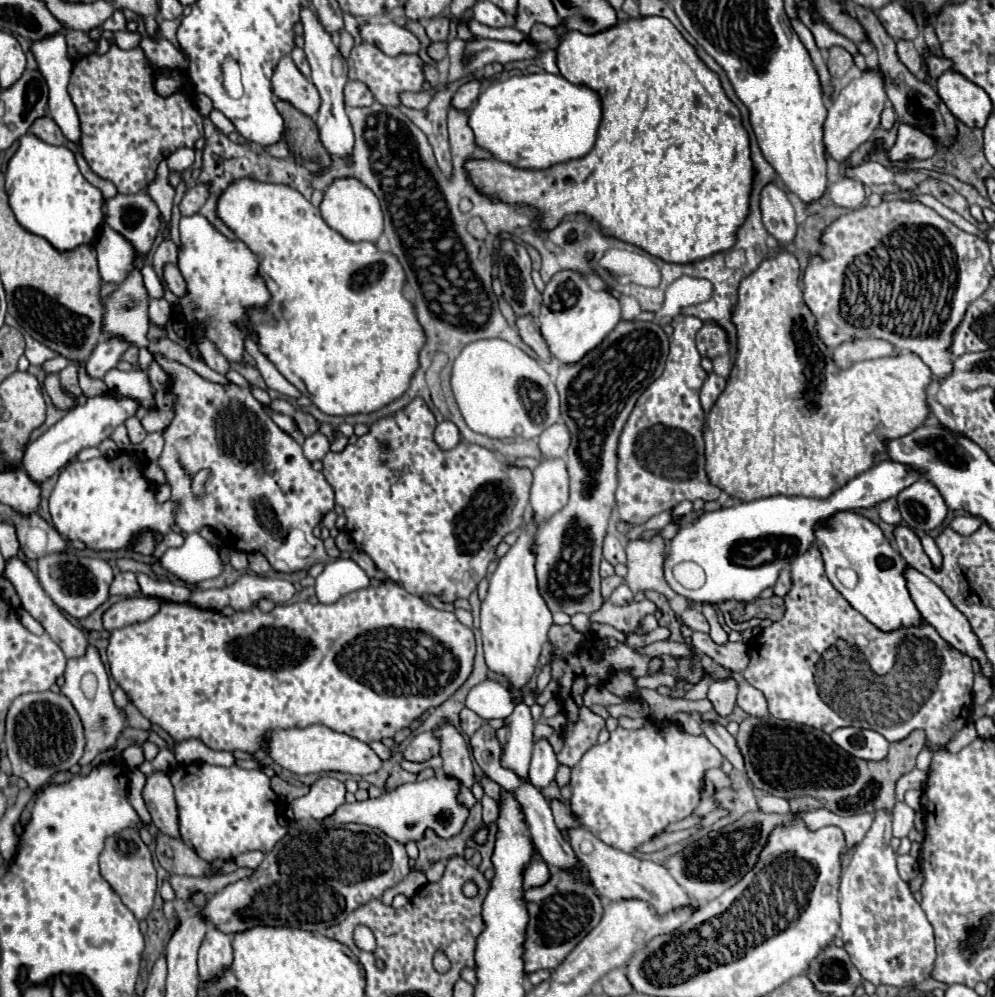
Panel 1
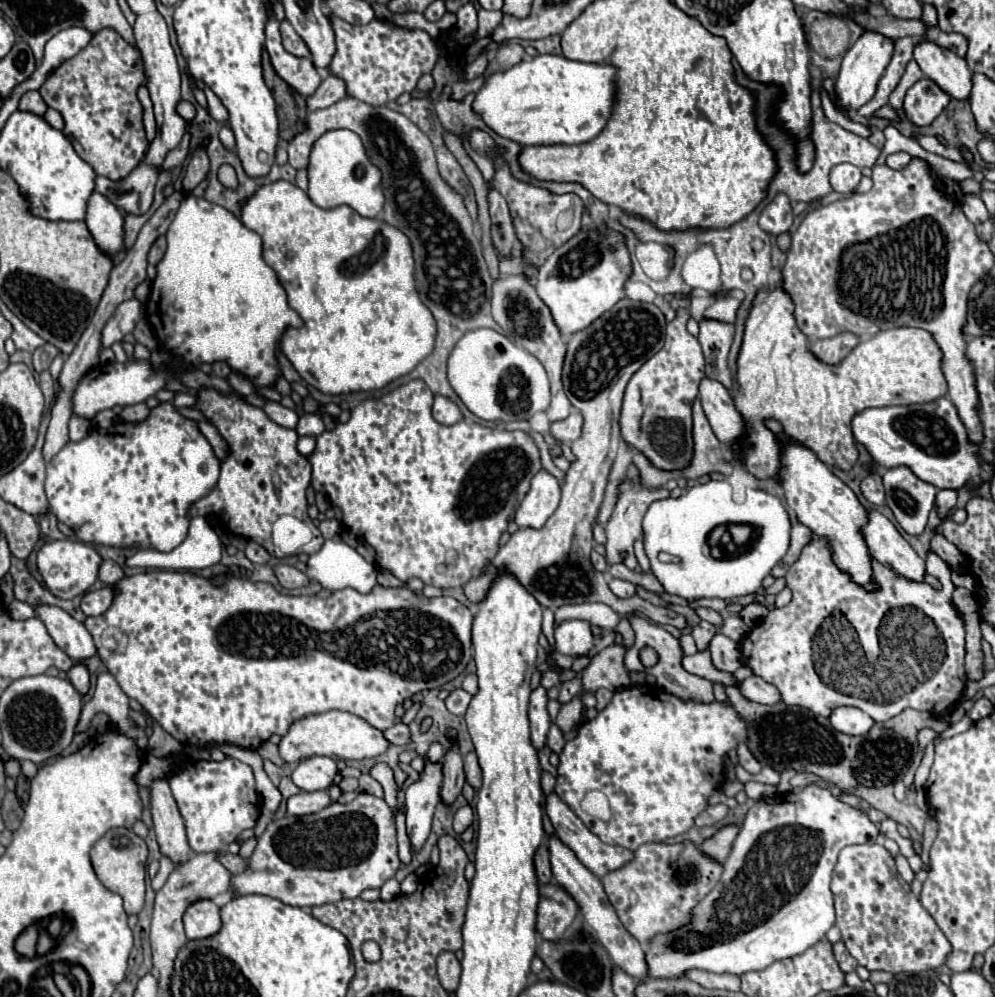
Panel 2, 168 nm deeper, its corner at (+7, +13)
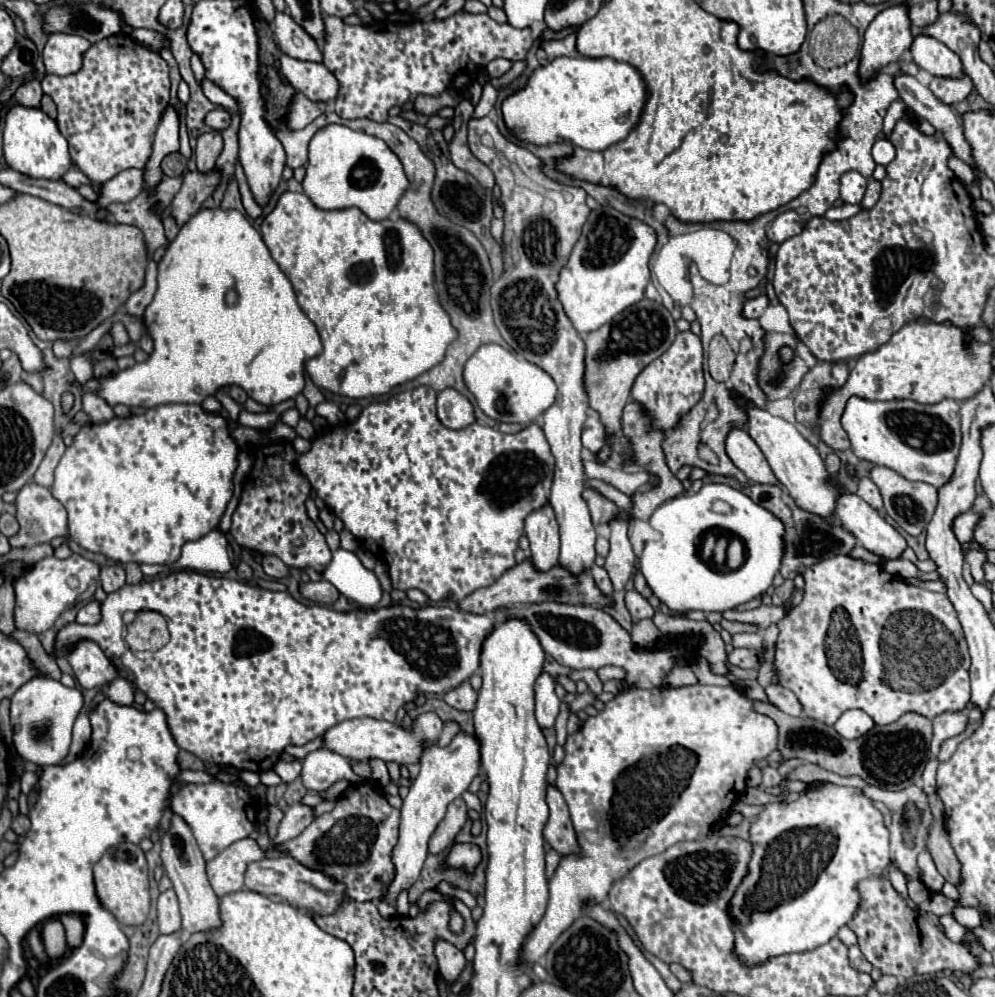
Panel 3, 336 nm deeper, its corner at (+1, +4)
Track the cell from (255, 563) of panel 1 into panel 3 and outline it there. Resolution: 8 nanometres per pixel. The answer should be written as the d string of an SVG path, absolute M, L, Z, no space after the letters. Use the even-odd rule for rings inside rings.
M265 556L263 560L261 560L261 566L263 566L263 570L265 570L265 574L269 574L271 578L285 578L285 576L289 576L289 568L283 564L283 560L279 560L277 556Z

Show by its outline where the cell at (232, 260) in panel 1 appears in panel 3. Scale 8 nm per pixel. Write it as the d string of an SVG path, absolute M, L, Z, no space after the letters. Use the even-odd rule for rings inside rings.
M199 210L177 234L177 238L167 246L165 256L159 262L159 276L157 276L157 292L151 300L151 304L145 308L143 312L143 324L149 332L149 336L153 338L153 352L149 354L149 358L141 364L135 364L133 368L121 370L117 376L109 376L109 378L101 378L103 388L97 392L101 398L105 398L111 406L115 404L127 404L127 406L141 406L141 408L153 408L159 404L169 404L169 402L179 402L179 404L199 404L203 402L207 396L215 394L219 388L223 386L241 386L255 402L265 404L265 406L275 406L283 400L295 398L303 386L305 386L305 362L319 356L323 346L319 344L319 334L315 324L305 316L305 312L299 308L297 300L295 300L295 292L293 286L289 282L289 278L281 272L281 268L277 266L277 262L271 258L269 248L265 246L261 234L247 222L247 218L239 212L239 210ZM227 290L237 290L239 292L239 302L235 306L227 306L225 304L225 292Z

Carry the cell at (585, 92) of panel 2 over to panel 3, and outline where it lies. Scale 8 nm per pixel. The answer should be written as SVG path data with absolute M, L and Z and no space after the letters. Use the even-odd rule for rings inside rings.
M561 56L537 68L527 86L503 102L503 118L523 142L545 146L569 140L585 150L605 150L623 140L639 124L647 96L643 76L627 62Z

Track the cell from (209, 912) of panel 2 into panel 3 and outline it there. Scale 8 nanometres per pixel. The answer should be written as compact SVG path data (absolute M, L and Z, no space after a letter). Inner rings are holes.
M173 816L171 828L161 838L161 860L163 870L173 882L173 890L177 892L181 916L183 916L183 930L187 932L207 932L207 928L219 926L219 898L213 892L207 872L205 872L205 858L195 842L191 828L187 828L185 820Z

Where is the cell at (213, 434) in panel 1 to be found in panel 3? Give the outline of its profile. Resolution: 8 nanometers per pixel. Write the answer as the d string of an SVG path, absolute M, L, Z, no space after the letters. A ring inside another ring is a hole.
M275 444L265 448L263 460L259 460L253 470L253 484L243 490L239 506L233 514L233 538L237 544L259 550L265 556L279 556L291 568L313 568L323 572L331 562L331 550L325 542L325 536L305 512L305 500L311 486L307 478L295 468L295 460L297 454L291 444ZM299 538L303 544L295 546L293 540Z

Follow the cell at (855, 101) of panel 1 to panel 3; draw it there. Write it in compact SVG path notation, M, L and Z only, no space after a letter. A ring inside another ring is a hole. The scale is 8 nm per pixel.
M905 2L881 10L869 24L863 36L861 68L863 80L869 80L877 70L893 64L911 46L913 32L909 6Z

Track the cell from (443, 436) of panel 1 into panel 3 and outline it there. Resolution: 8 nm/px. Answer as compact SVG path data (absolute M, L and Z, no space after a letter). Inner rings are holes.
M445 388L437 394L437 416L447 428L459 430L475 422L473 404L455 388Z

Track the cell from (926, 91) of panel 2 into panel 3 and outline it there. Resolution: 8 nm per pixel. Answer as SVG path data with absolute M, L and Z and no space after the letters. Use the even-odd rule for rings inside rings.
M967 74L961 78L945 78L945 76L935 76L929 84L931 92L943 102L943 104L955 104L967 98L967 94L973 90L973 82Z

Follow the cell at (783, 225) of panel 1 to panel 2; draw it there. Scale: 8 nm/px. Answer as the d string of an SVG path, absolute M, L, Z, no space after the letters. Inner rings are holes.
M779 193L763 211L759 217L759 227L767 233L773 235L781 235L785 231L789 231L789 227L793 225L793 211L791 211L791 203L789 197L785 193Z

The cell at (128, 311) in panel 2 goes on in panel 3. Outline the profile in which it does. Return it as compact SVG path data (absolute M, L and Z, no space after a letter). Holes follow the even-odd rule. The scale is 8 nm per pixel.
M149 260L147 264L147 274L145 274L145 284L133 292L125 304L125 310L129 314L135 314L137 318L143 316L143 308L153 300L153 294L155 294L155 288L157 288L157 262Z

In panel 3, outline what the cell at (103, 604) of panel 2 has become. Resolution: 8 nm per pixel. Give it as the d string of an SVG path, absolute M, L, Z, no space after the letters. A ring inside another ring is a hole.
M89 602L85 604L79 612L77 612L77 618L75 618L77 624L97 624L99 622L99 602Z

